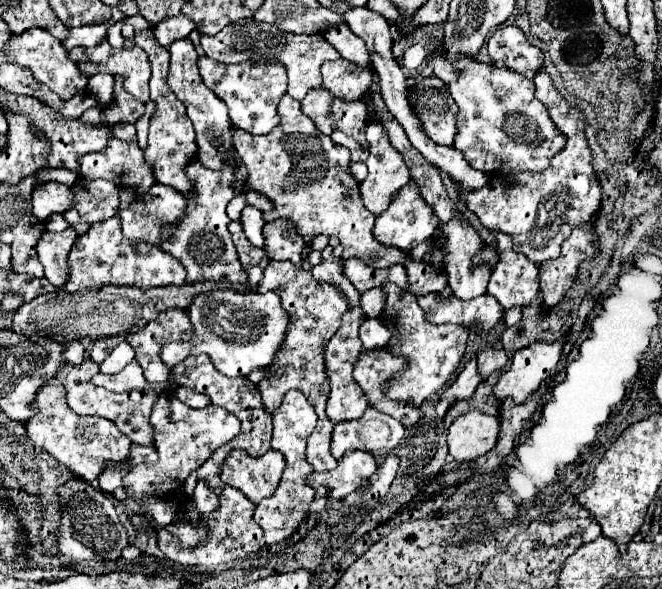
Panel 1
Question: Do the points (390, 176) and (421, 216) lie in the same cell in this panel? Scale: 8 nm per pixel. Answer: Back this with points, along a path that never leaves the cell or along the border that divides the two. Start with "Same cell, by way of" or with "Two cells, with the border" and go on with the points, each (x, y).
Two cells, with the border (376, 217), (379, 217), (387, 210), (396, 193), (401, 188), (404, 188), (412, 179)

